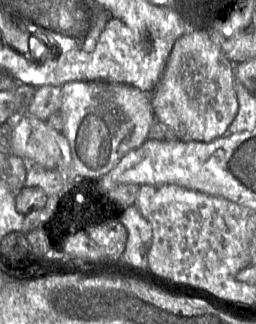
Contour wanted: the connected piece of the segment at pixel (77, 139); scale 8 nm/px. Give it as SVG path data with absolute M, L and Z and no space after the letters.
M75 81L62 85L62 134L71 151L72 170L77 176L101 177L130 151L148 139L164 138L165 126L155 120L150 93L137 87L106 81Z

